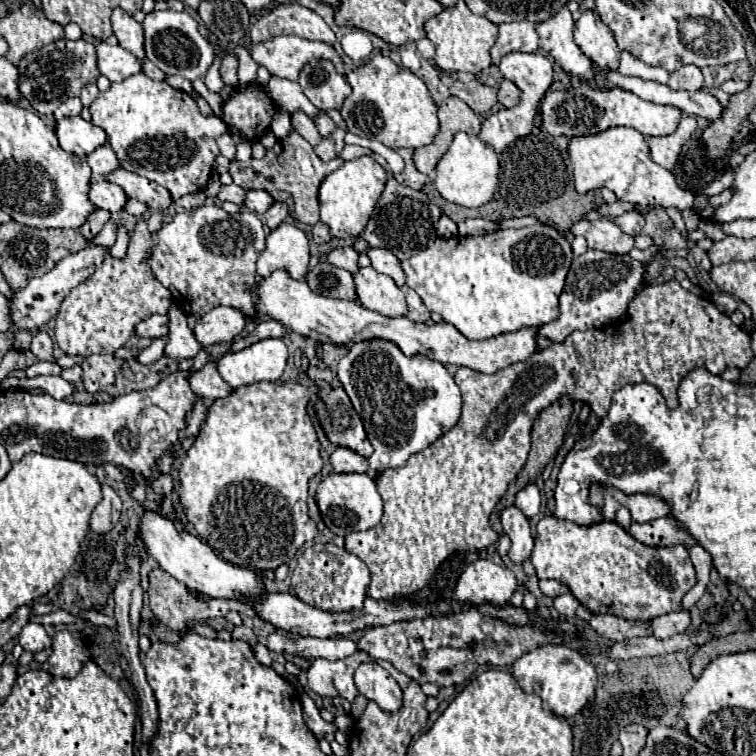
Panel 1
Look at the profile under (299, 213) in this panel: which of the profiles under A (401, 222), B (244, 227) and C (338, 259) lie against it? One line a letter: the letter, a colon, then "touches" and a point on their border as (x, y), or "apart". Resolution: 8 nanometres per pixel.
A: apart
B: apart
C: apart

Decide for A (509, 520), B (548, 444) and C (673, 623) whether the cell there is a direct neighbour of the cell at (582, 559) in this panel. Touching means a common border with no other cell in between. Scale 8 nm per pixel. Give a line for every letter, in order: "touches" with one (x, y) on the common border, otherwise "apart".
A: touches (532, 547)
B: apart
C: touches (664, 614)

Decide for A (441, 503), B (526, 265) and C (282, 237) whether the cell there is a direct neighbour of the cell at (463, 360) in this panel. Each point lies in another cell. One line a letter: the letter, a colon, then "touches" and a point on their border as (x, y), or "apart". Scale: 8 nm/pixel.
A: touches (499, 368)
B: touches (485, 338)
C: touches (284, 272)

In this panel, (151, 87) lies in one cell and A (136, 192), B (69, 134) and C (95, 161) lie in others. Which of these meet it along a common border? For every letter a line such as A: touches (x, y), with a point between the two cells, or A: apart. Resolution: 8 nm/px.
A: touches (150, 180)
B: touches (102, 130)
C: touches (114, 154)

